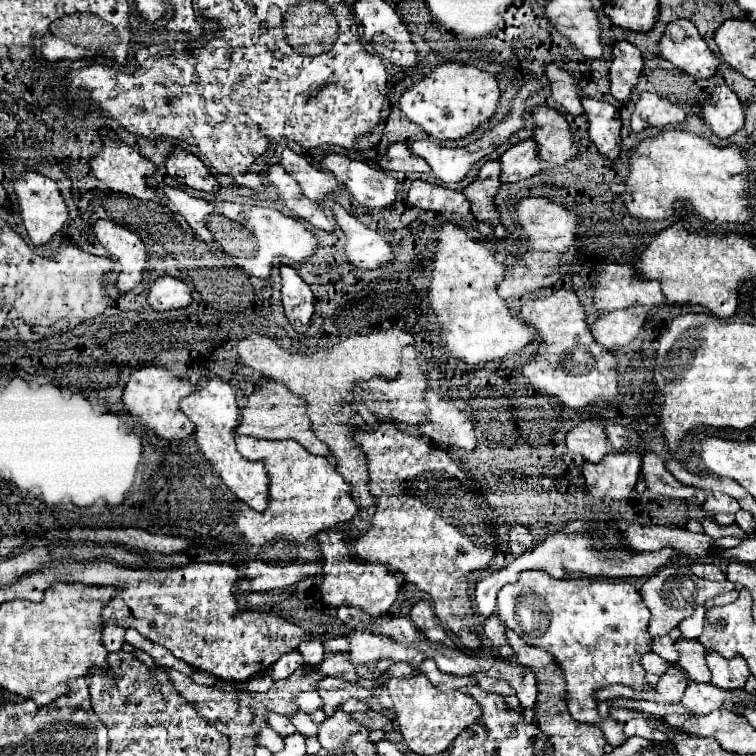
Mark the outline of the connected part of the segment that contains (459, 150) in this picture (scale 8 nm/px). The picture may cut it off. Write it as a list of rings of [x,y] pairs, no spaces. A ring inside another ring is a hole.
[[[519,93],[519,97],[517,97],[517,99],[513,101],[513,105],[511,105],[511,115],[509,115],[507,119],[503,119],[503,121],[501,121],[493,131],[489,131],[485,137],[481,137],[481,139],[475,141],[475,143],[469,143],[467,147],[441,147],[441,145],[435,145],[435,143],[431,143],[431,141],[415,141],[415,143],[411,145],[411,151],[413,151],[415,155],[423,157],[423,159],[429,163],[429,167],[433,169],[433,173],[435,173],[437,179],[441,179],[443,183],[457,183],[457,181],[461,181],[461,179],[467,177],[469,169],[471,169],[477,161],[481,161],[485,155],[493,153],[493,151],[495,151],[501,143],[505,143],[515,131],[525,129],[521,99],[523,99],[523,97],[521,97],[521,93]]]

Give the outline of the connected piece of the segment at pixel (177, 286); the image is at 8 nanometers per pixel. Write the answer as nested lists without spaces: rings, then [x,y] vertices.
[[[159,277],[149,293],[149,305],[155,311],[171,311],[171,309],[183,309],[189,307],[193,301],[191,287],[179,279],[173,277]]]

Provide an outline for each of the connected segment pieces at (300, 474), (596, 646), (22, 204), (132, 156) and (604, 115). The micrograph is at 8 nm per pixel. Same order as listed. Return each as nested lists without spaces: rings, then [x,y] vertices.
[[[237,435],[239,453],[247,459],[261,459],[269,471],[269,509],[265,513],[257,513],[243,503],[233,503],[235,509],[235,525],[247,539],[247,543],[259,547],[259,555],[263,563],[255,567],[249,565],[253,579],[239,581],[239,589],[245,593],[253,591],[273,591],[279,587],[289,587],[299,583],[305,577],[323,575],[323,553],[319,551],[317,533],[329,529],[337,523],[351,521],[359,507],[353,501],[353,487],[347,483],[337,467],[329,463],[327,457],[311,455],[303,445],[289,439],[255,439]]]
[[[523,571],[517,583],[505,585],[497,595],[497,615],[505,621],[505,625],[529,645],[543,647],[549,651],[559,667],[563,667],[565,683],[567,683],[567,703],[569,713],[579,723],[595,723],[601,727],[605,741],[611,747],[619,747],[627,741],[623,727],[609,715],[601,717],[597,711],[595,691],[609,685],[627,685],[631,689],[647,691],[651,683],[645,679],[645,669],[641,667],[641,657],[651,651],[653,637],[647,631],[649,609],[645,607],[639,591],[631,583],[607,583],[607,581],[591,581],[591,579],[551,579],[543,571]]]
[[[29,171],[25,177],[27,177],[25,181],[13,183],[15,193],[17,193],[17,201],[19,201],[19,213],[23,217],[23,223],[29,231],[33,245],[43,247],[55,235],[63,235],[69,229],[69,211],[67,211],[67,205],[59,193],[55,181],[39,175],[39,173],[33,173],[33,171]]]
[[[105,139],[103,149],[99,151],[99,155],[97,155],[97,157],[93,157],[93,159],[91,159],[91,163],[89,163],[89,165],[91,165],[91,169],[93,169],[95,177],[97,177],[99,181],[107,183],[107,187],[109,187],[111,191],[121,193],[121,195],[137,197],[137,199],[141,199],[141,201],[149,201],[149,199],[151,199],[151,187],[147,185],[147,177],[155,175],[157,167],[155,167],[149,159],[141,157],[141,155],[139,155],[139,151],[135,151],[135,149],[133,149],[133,147],[129,147],[127,143],[123,143],[123,141],[113,143],[113,141]]]
[[[585,97],[581,103],[589,117],[589,135],[597,145],[599,153],[603,153],[611,161],[617,161],[621,151],[621,127],[623,127],[619,111],[607,101],[595,101],[589,97]]]

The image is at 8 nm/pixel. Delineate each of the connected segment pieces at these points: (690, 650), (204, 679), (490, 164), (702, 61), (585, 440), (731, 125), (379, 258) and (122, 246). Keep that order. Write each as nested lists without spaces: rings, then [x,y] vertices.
[[[681,637],[675,647],[681,655],[679,665],[689,673],[689,677],[699,683],[711,683],[711,671],[705,663],[705,649],[697,643],[697,639]]]
[[[195,671],[193,675],[191,675],[191,679],[193,679],[193,683],[197,683],[197,685],[207,685],[207,687],[213,687],[213,685],[217,685],[221,679],[217,679],[215,675],[209,675],[209,673],[203,673],[203,671]]]
[[[487,161],[481,171],[479,177],[463,191],[469,199],[471,199],[471,211],[479,221],[493,221],[495,225],[495,235],[499,239],[505,239],[509,233],[501,223],[497,205],[495,205],[495,197],[501,189],[501,165],[497,161]]]
[[[677,19],[667,25],[659,51],[663,59],[671,61],[675,67],[693,77],[713,77],[721,65],[721,61],[699,35],[697,27],[687,19]]]
[[[595,419],[581,421],[573,431],[567,433],[567,449],[583,455],[591,463],[599,463],[609,453],[603,425]]]
[[[727,85],[715,87],[711,97],[701,107],[701,115],[719,139],[731,137],[745,123],[745,113],[743,113],[741,101]]]
[[[335,205],[335,223],[345,235],[347,261],[359,269],[379,269],[395,261],[393,245],[383,239],[377,231],[365,227],[355,217],[351,217],[343,207]]]
[[[101,219],[95,223],[93,231],[95,231],[97,241],[121,265],[121,273],[119,273],[119,281],[117,281],[119,291],[123,291],[123,293],[131,291],[135,285],[139,285],[143,281],[143,273],[147,271],[145,243],[141,241],[141,237],[135,231],[119,225],[119,223],[113,223],[113,221]]]

